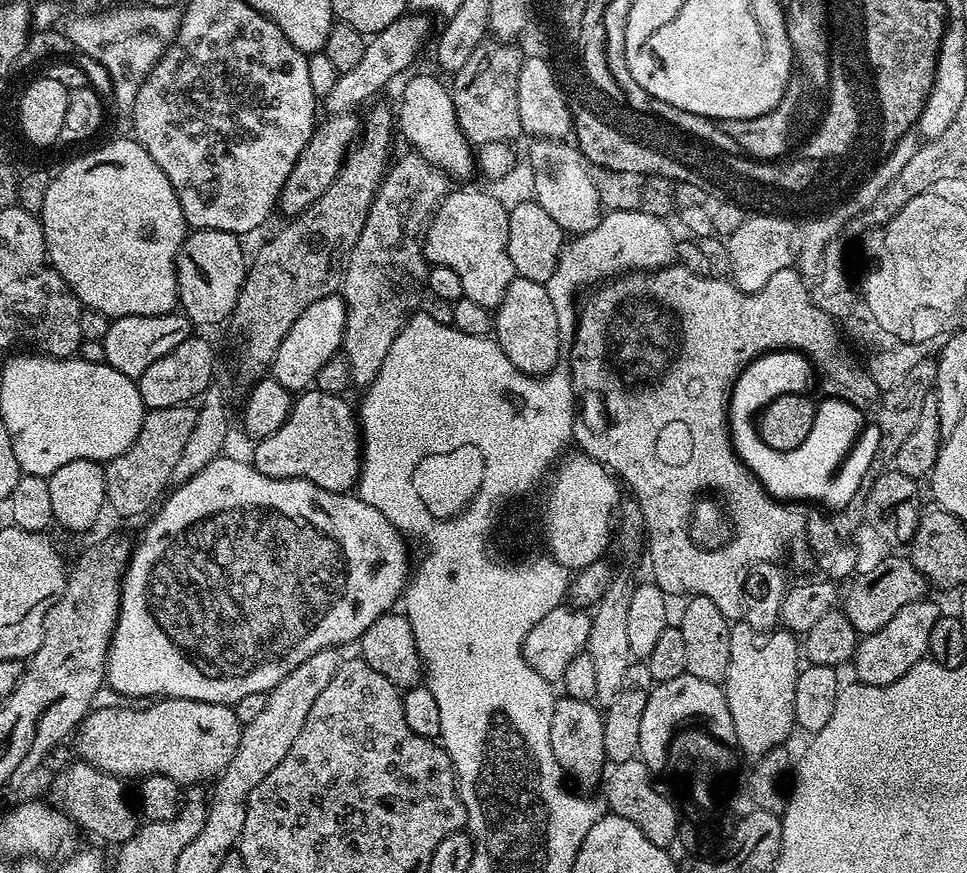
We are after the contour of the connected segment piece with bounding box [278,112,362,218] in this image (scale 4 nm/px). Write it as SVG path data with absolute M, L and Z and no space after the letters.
M346 112L329 115L325 119L317 123L315 130L312 131L310 142L306 142L302 154L298 154L298 162L294 162L290 176L286 178L282 186L278 208L281 213L285 212L285 217L300 215L335 182L336 175L344 167L344 157L348 155L349 148L356 143L359 137L362 127L359 115Z

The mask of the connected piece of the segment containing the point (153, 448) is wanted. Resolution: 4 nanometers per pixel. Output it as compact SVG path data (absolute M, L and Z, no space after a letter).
M187 403L143 413L132 445L104 464L106 504L111 511L113 508L120 516L140 516L165 495L166 489L173 483L174 466L178 466L178 458L190 439L190 430L194 430L197 409L192 407L191 403Z

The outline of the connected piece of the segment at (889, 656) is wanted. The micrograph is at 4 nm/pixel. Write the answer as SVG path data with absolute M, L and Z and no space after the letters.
M921 598L902 606L902 610L898 610L898 614L894 614L894 618L882 626L882 630L863 637L857 643L854 665L856 664L855 679L859 683L886 686L902 678L910 666L928 656L930 630L934 630L934 622L938 622L942 614L942 608L928 599Z

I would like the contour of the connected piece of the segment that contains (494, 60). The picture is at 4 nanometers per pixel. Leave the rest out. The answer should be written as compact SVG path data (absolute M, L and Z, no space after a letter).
M488 40L472 52L468 62L453 75L450 91L459 128L470 144L479 146L488 142L515 141L523 133L518 115L518 74L524 61L518 45Z

